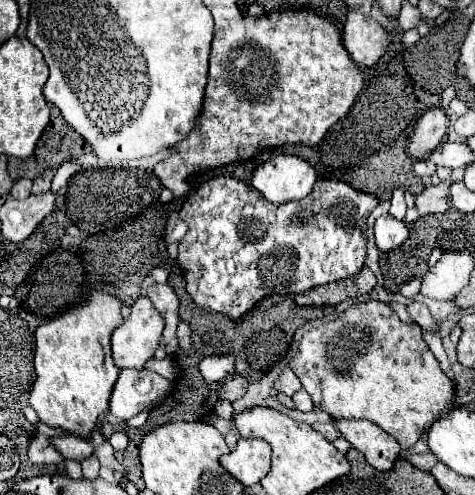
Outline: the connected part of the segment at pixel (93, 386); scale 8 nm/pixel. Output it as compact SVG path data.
M98 289L88 291L88 295L86 303L64 311L36 329L36 381L28 399L40 421L50 427L68 429L80 437L88 437L98 421L98 415L108 411L110 393L120 371L112 361L110 335L122 321L122 303L116 295Z

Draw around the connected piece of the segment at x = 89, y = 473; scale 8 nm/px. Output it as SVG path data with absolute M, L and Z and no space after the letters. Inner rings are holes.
M90 455L90 457L84 457L82 461L82 473L86 479L96 479L98 477L98 471L100 471L100 463L96 459L96 455Z

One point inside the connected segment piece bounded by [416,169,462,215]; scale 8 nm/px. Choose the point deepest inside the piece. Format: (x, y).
(435, 199)

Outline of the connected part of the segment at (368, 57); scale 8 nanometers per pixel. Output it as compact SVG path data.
M350 11L344 23L344 47L360 67L372 67L386 53L392 35L372 17Z

